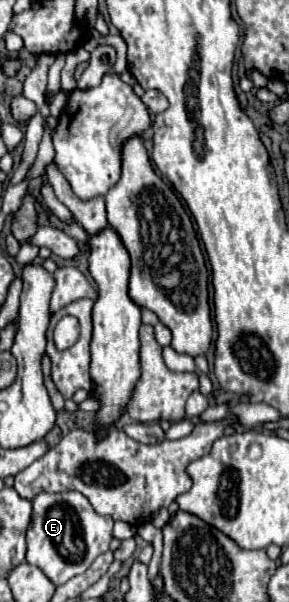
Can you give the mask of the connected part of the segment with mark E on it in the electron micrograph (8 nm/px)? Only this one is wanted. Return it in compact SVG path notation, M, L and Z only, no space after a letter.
M41 492L33 498L33 516L27 528L27 562L37 566L55 586L85 572L93 560L109 550L113 540L113 518L93 510L81 492Z

